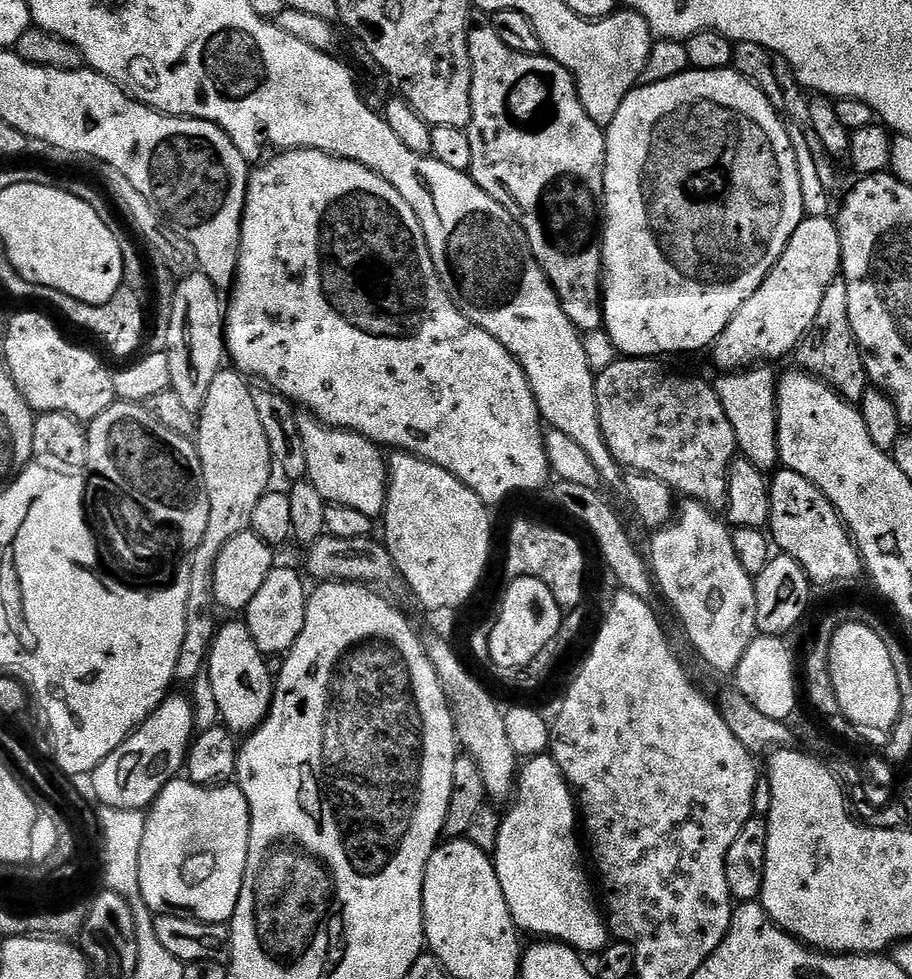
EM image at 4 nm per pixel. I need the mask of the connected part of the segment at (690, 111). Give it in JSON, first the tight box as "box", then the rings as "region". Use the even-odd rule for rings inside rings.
{"box":[602,67,805,358],"region":[[[735,67],[722,70],[697,72],[689,70],[678,74],[678,78],[666,78],[666,82],[640,84],[618,106],[614,122],[606,130],[606,170],[604,171],[604,199],[602,201],[602,251],[604,254],[604,279],[602,299],[604,301],[603,331],[608,332],[617,353],[624,356],[646,356],[664,358],[667,352],[700,352],[711,349],[726,330],[730,318],[738,314],[742,302],[762,286],[766,274],[778,262],[782,250],[790,242],[794,230],[805,218],[802,186],[799,184],[798,162],[794,146],[787,133],[788,124],[780,121],[781,113]]]}

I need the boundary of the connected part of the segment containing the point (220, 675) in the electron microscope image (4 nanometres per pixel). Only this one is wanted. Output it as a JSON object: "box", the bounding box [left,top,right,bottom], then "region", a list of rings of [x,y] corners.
{"box":[206,623,274,734],"region":[[[221,623],[216,630],[212,649],[208,652],[206,674],[218,698],[218,710],[223,727],[233,734],[251,734],[268,717],[272,709],[274,677],[262,650],[254,646],[247,623]]]}

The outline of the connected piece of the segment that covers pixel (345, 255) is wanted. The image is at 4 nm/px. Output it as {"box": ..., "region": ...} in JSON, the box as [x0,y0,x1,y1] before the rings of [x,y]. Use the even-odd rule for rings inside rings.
{"box":[224,148,550,506],"region":[[[290,148],[273,156],[276,156],[273,160],[265,159],[259,166],[253,167],[248,178],[236,283],[230,292],[232,301],[227,301],[224,314],[226,356],[231,363],[232,360],[236,363],[233,364],[235,371],[243,372],[248,378],[257,376],[254,377],[257,381],[280,392],[300,408],[304,407],[301,409],[307,410],[329,428],[346,428],[385,449],[412,452],[423,460],[434,462],[434,466],[442,466],[442,470],[454,474],[458,482],[470,486],[483,504],[495,506],[515,492],[532,492],[544,483],[547,485],[550,469],[544,445],[546,428],[530,382],[506,346],[502,346],[498,338],[486,334],[486,330],[474,326],[474,322],[458,310],[438,278],[424,231],[414,210],[410,210],[410,202],[406,202],[406,198],[402,198],[390,182],[378,178],[378,174],[353,160],[329,156],[327,152],[313,148]]]}

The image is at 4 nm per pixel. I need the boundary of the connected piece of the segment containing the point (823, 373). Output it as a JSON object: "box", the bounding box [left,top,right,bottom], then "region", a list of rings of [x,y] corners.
{"box":[794,278,870,402],"region":[[[837,278],[826,286],[826,295],[818,309],[818,318],[814,318],[812,328],[804,336],[803,342],[794,353],[799,367],[809,376],[817,376],[825,384],[831,385],[839,396],[849,402],[859,402],[870,390],[870,381],[864,365],[864,353],[860,351],[850,326],[850,297],[846,282]]]}

